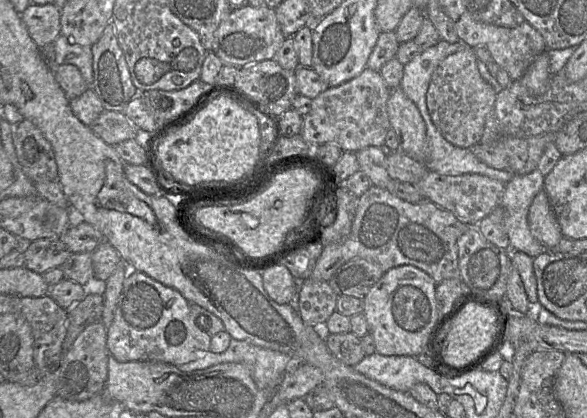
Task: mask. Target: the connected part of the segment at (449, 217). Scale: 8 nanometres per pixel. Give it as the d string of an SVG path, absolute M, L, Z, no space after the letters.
M371 185L366 192L358 197L350 234L341 242L324 246L310 277L315 280L329 281L342 264L353 258L363 258L377 263L384 273L396 266L413 265L427 273L436 284L445 279L460 278L457 240L468 228L468 224L459 221L451 212L430 201L407 202L384 188Z

